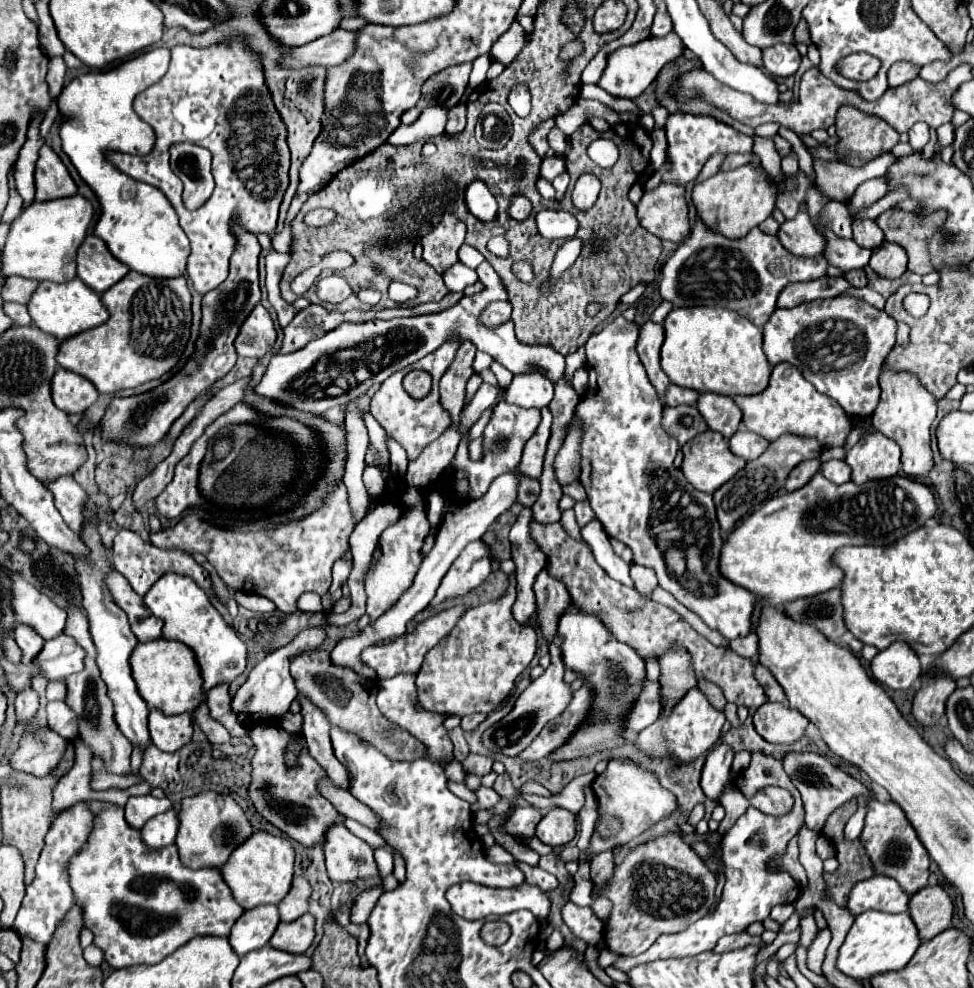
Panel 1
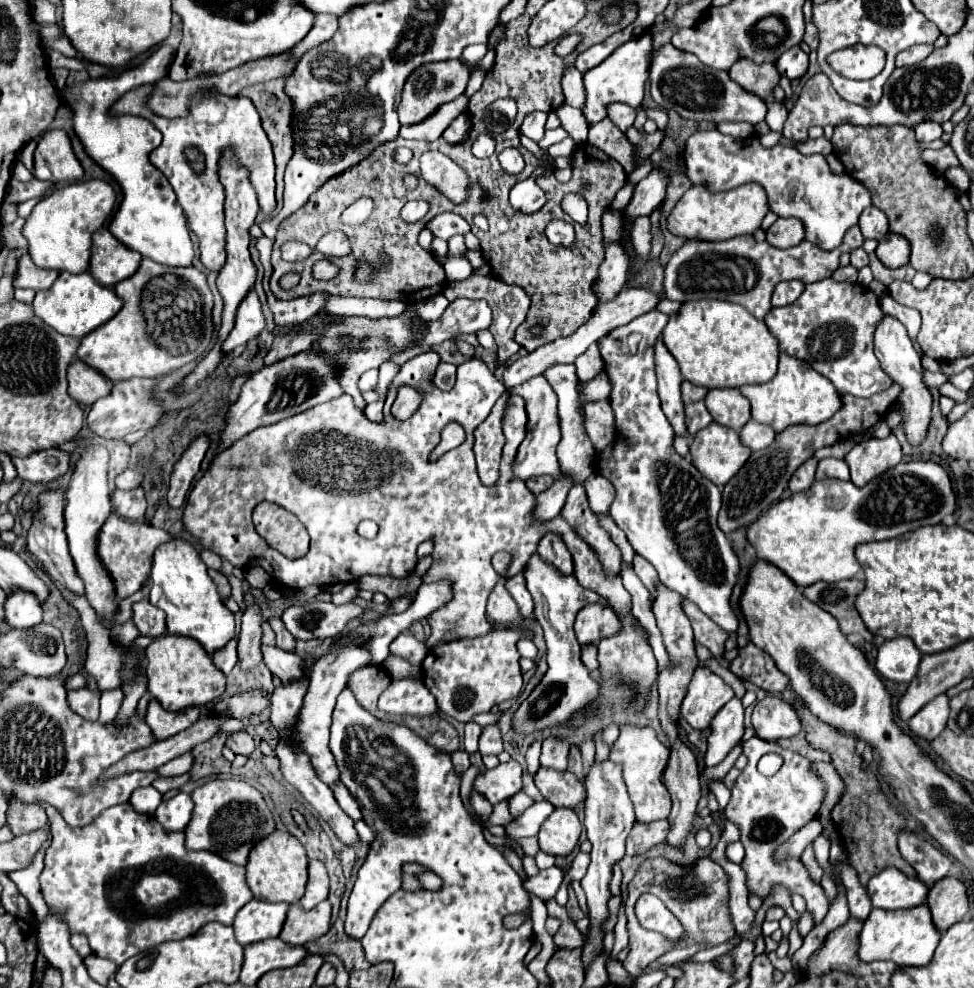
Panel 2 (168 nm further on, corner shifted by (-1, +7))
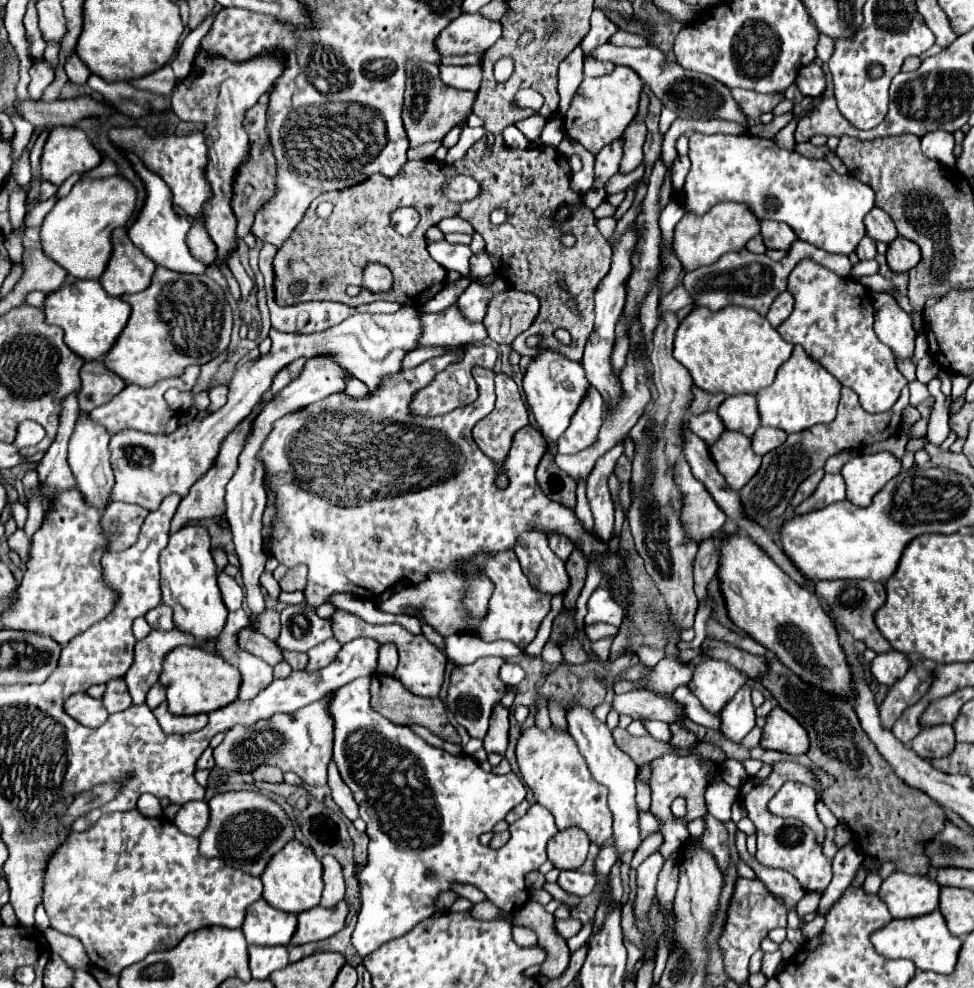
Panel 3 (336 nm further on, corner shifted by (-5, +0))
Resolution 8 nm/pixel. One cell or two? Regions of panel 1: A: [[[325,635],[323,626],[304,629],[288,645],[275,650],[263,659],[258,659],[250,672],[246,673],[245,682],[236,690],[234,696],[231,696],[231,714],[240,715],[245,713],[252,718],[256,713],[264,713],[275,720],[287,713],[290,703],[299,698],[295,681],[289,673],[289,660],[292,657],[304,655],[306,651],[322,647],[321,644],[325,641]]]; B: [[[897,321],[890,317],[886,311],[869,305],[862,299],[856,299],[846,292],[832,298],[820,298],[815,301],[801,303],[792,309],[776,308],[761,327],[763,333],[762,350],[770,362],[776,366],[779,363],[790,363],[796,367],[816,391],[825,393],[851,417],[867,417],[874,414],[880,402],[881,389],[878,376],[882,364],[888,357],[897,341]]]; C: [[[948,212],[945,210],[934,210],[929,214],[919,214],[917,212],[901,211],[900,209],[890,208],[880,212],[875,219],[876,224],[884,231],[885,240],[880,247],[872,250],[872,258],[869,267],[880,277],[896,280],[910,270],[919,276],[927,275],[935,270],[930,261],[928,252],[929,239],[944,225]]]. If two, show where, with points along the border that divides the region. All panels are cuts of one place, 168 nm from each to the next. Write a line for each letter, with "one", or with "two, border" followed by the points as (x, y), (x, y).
A: one
B: one
C: two, border (885, 240), (897, 242), (905, 250), (907, 269)

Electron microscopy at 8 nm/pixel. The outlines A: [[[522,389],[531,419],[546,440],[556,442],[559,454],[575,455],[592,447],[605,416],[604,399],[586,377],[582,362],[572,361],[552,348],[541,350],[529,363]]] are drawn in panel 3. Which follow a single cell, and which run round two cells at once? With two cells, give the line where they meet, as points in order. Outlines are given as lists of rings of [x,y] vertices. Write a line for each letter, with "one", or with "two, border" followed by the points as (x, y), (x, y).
A: two, border (591, 386), (570, 418), (570, 423), (556, 442)

